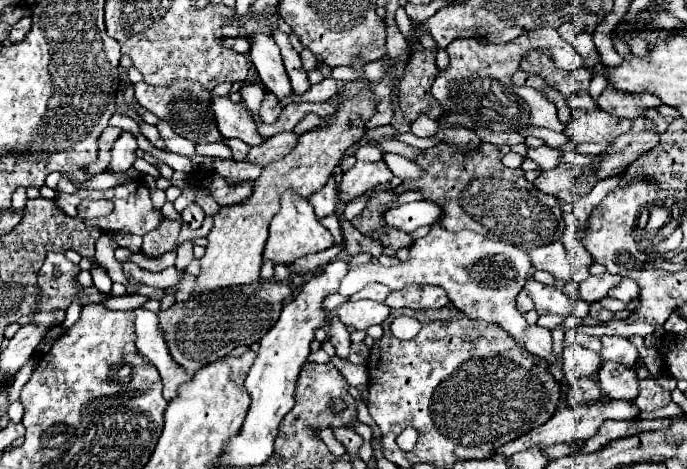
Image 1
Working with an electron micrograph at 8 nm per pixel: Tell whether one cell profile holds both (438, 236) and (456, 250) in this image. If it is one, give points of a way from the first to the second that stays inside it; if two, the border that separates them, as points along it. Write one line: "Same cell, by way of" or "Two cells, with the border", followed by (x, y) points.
Same cell, by way of (444, 248)

